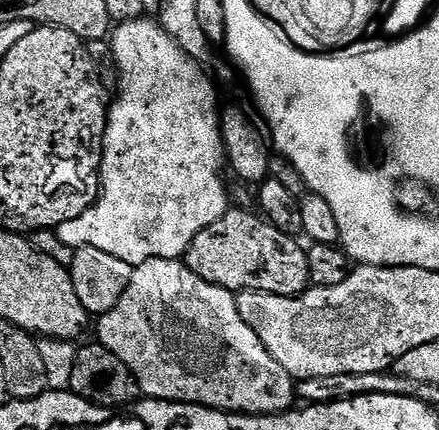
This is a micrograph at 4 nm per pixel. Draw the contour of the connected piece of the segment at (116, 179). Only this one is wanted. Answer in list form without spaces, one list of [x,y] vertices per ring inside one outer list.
[[[144,17],[131,20],[128,23],[118,24],[114,28],[109,42],[115,54],[117,69],[119,70],[119,86],[117,88],[119,96],[116,99],[114,96],[113,102],[109,107],[109,122],[105,129],[105,137],[103,138],[103,160],[99,166],[99,181],[101,184],[99,197],[93,206],[85,209],[85,213],[81,213],[81,217],[73,217],[73,221],[65,221],[60,225],[57,228],[57,233],[61,237],[61,241],[65,241],[65,245],[76,249],[88,247],[89,249],[101,250],[102,253],[112,254],[113,257],[127,262],[131,268],[140,267],[140,265],[150,259],[182,260],[187,254],[189,245],[193,245],[193,237],[197,237],[197,233],[201,233],[201,229],[213,225],[213,221],[221,221],[221,217],[229,209],[229,203],[227,203],[227,183],[223,180],[222,175],[223,167],[225,171],[227,150],[223,144],[223,125],[221,122],[219,95],[215,92],[215,87],[211,84],[210,77],[199,68],[200,64],[192,59],[190,55],[185,54],[181,49],[181,45],[177,45],[177,41],[154,18]]]

